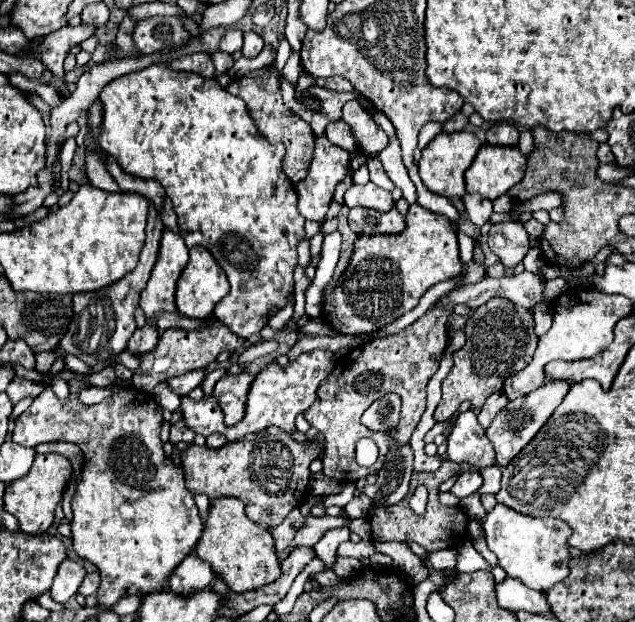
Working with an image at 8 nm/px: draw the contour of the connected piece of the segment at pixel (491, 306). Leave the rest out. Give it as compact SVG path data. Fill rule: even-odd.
M491 298L481 308L473 310L473 316L465 324L467 342L457 352L453 352L455 366L449 376L443 380L441 390L443 398L435 410L435 420L449 420L463 402L471 402L473 408L481 408L485 400L503 388L503 382L523 370L531 360L537 348L537 336L533 332L531 310L519 308L505 298Z

